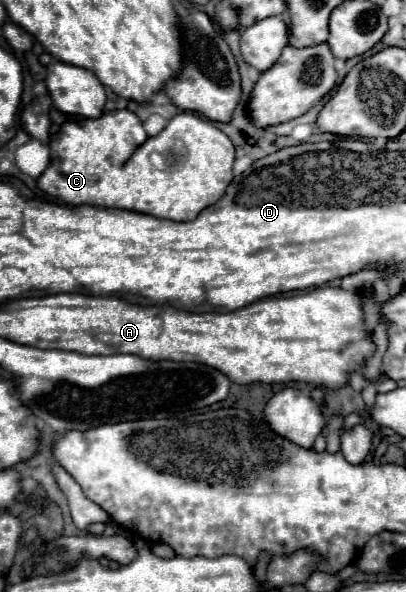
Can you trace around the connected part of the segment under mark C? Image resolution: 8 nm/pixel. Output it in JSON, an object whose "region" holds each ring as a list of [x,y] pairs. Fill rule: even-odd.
{"region":[[[129,109],[103,113],[97,119],[65,121],[61,125],[59,133],[49,143],[53,161],[50,161],[49,167],[37,179],[37,185],[45,193],[59,197],[67,205],[115,207],[115,209],[127,209],[127,211],[145,213],[145,215],[171,219],[171,221],[193,221],[199,215],[199,211],[203,211],[205,207],[209,207],[221,199],[221,195],[225,193],[227,185],[233,179],[231,167],[233,167],[233,159],[235,159],[235,147],[229,141],[229,137],[223,131],[219,131],[213,123],[203,121],[201,117],[191,115],[191,113],[179,113],[167,123],[167,127],[159,135],[149,137],[147,141],[145,139],[147,139],[147,133],[143,129],[141,119]],[[181,153],[189,153],[185,163],[181,163]]]}

